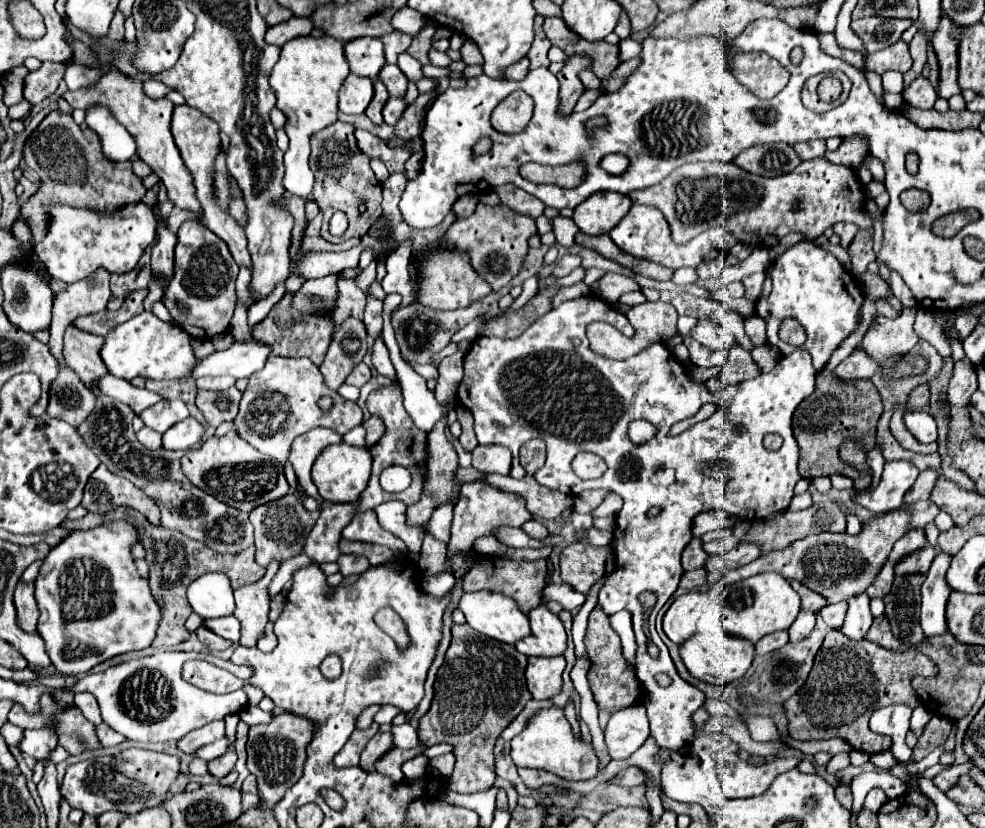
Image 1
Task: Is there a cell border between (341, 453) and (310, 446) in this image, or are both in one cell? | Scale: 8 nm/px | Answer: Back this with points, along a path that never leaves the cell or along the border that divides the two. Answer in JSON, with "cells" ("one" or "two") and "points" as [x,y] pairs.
{"cells":"two","points":[[325,503],[325,500],[319,496],[317,487],[313,482],[312,469],[315,465],[315,460],[329,446],[343,442]]}

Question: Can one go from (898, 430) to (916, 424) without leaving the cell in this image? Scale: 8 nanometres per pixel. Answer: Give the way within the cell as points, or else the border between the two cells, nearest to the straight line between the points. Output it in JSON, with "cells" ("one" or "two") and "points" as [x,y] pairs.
{"cells":"two","points":[[906,413],[904,415],[905,426],[907,427],[907,430],[911,434],[913,434],[913,436],[919,442],[936,442]]}

